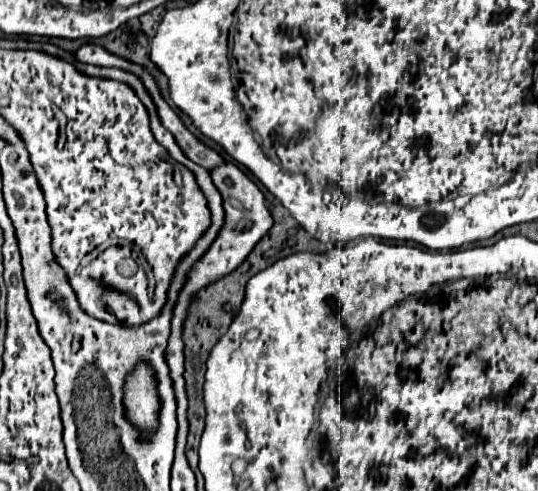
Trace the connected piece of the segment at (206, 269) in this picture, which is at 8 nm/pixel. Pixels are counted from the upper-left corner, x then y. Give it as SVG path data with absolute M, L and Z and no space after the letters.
M224 162L216 168L210 170L210 176L216 184L216 188L220 190L222 198L224 198L224 226L218 234L218 238L212 242L212 246L206 250L206 254L190 268L188 272L188 280L184 284L184 288L180 290L180 296L178 296L178 304L174 308L176 312L176 318L178 318L178 326L184 324L184 318L186 318L186 310L190 306L190 300L192 300L192 294L198 292L198 288L204 288L206 284L226 276L232 272L232 268L236 268L248 254L250 250L256 246L256 242L270 230L270 224L272 224L272 216L268 212L268 208L264 206L264 196L262 192L258 190L258 186L234 164L230 162Z

